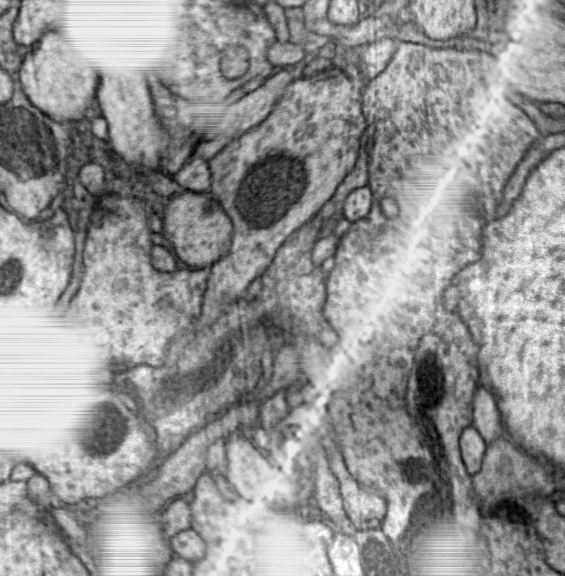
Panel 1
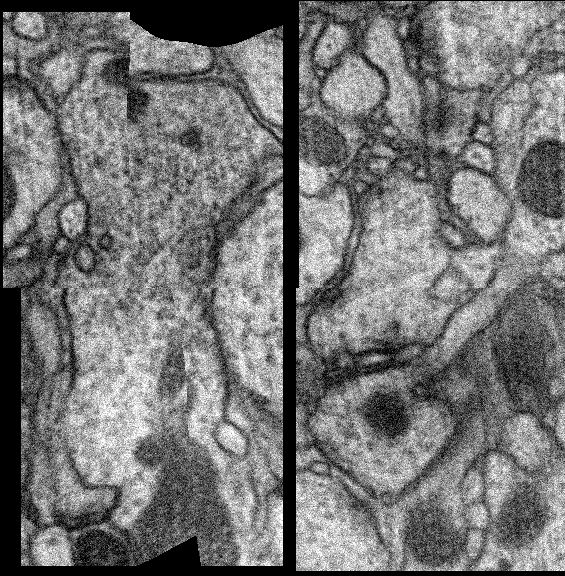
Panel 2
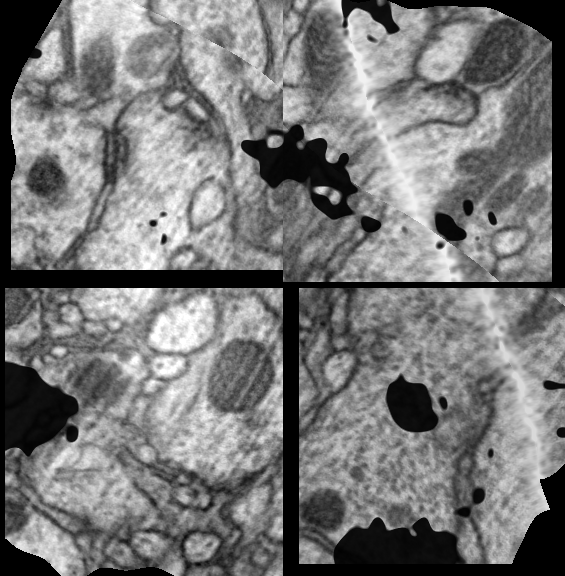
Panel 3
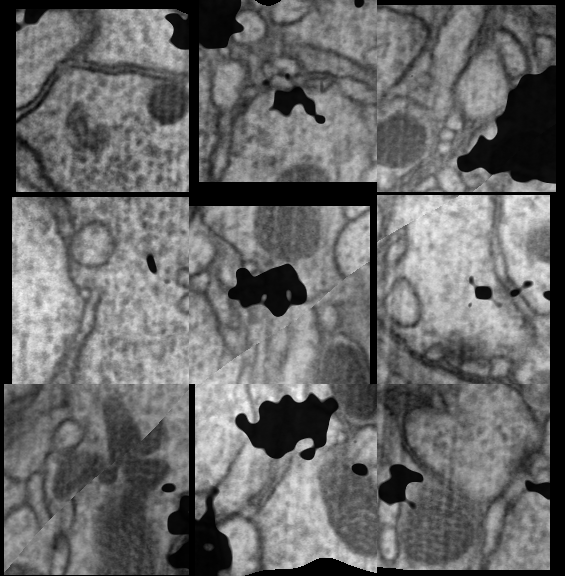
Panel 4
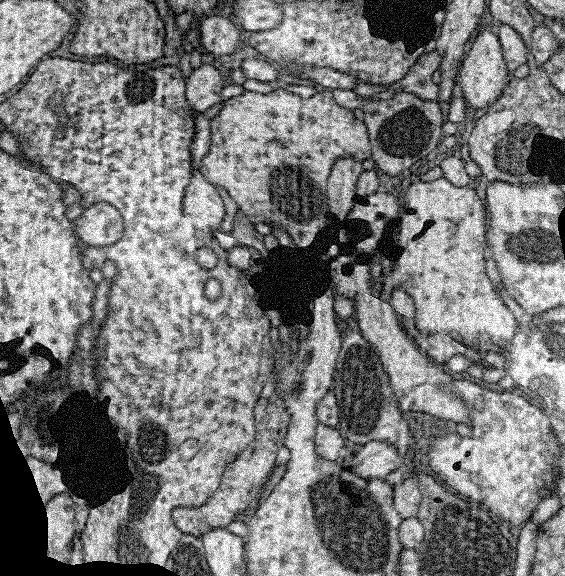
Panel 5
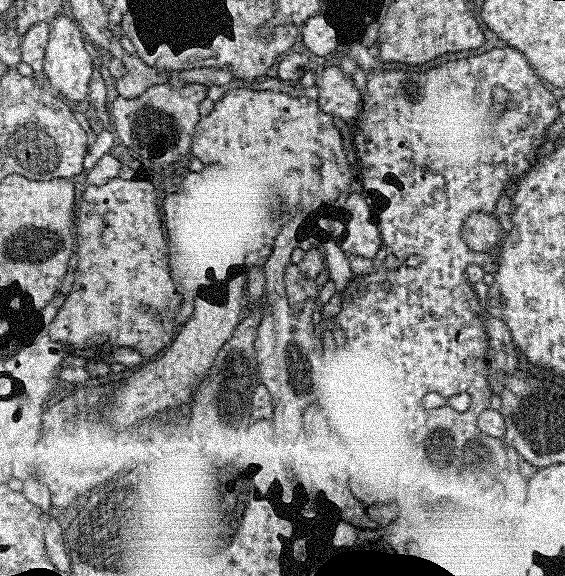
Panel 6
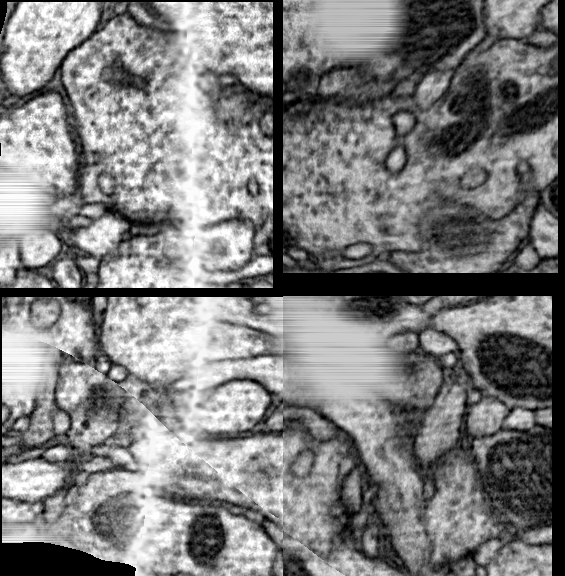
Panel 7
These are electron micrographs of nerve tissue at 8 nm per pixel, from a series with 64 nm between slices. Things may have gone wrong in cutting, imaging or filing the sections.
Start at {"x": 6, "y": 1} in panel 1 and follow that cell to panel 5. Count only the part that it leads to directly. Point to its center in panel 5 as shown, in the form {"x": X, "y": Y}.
{"x": 545, "y": 44}

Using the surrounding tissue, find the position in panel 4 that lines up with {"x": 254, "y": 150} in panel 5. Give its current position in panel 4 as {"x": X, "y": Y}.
{"x": 271, "y": 157}

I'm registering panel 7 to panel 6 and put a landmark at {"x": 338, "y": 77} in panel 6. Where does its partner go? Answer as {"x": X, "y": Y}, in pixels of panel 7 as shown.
{"x": 81, "y": 231}

